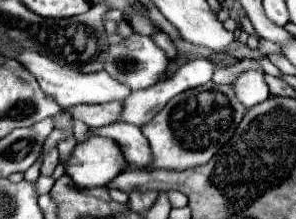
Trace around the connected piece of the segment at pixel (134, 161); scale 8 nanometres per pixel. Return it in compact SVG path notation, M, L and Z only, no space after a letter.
M111 123L111 125L105 125L105 127L91 131L91 133L117 141L125 159L131 165L135 165L139 169L151 165L153 157L151 157L151 151L149 151L149 141L145 139L145 135L141 133L139 127L129 125L129 123Z

